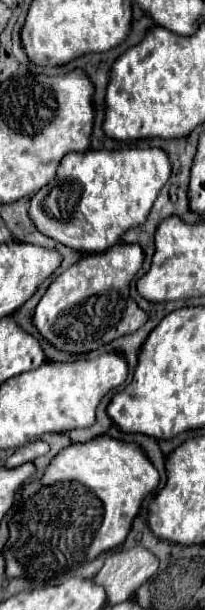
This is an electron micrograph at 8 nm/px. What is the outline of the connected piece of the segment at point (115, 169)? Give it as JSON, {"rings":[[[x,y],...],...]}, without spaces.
{"rings":[[[122,149],[68,153],[56,179],[30,199],[30,217],[48,237],[82,253],[104,253],[120,237],[144,223],[158,191],[170,177],[168,153],[162,149]]]}

